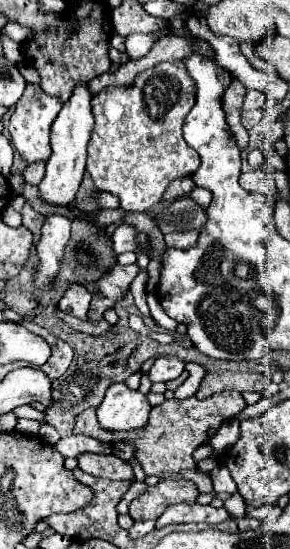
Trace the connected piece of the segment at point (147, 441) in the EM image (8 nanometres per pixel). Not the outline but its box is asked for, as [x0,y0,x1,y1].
[74,390,246,494]

